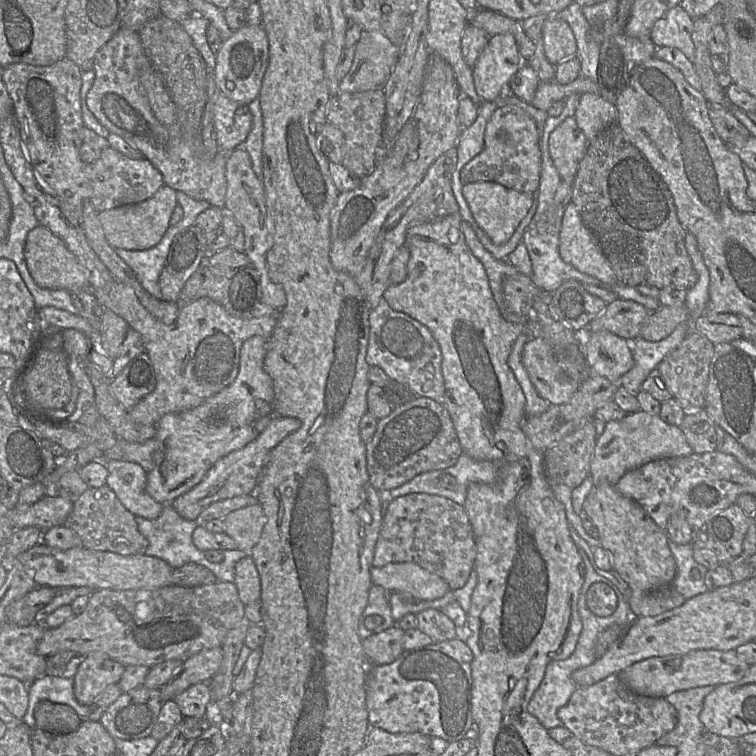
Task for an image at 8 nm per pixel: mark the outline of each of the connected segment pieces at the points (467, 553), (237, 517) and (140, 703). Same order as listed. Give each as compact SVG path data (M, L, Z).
M410 493L391 500L385 507L373 567L413 562L440 576L454 591L466 584L475 559L476 542L463 505L439 495Z
M260 503L229 513L224 519L224 532L237 544L237 549L249 553L258 543L266 524L266 515Z
M142 685L122 693L99 721L114 739L136 740L148 737L163 703L160 689Z

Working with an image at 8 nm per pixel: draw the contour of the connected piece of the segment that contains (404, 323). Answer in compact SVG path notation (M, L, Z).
M382 297L369 316L370 333L366 360L369 366L382 368L391 380L400 382L417 397L445 402L442 353L430 330L405 313L393 310Z

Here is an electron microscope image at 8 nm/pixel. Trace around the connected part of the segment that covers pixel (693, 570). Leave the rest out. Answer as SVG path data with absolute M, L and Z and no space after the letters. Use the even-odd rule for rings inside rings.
M668 538L670 550L676 561L676 575L671 584L687 600L706 592L705 584L707 568L697 563L693 558L693 542L680 545Z

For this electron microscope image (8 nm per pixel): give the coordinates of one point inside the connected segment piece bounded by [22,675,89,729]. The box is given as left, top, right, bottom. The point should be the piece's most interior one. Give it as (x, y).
(57, 689)

